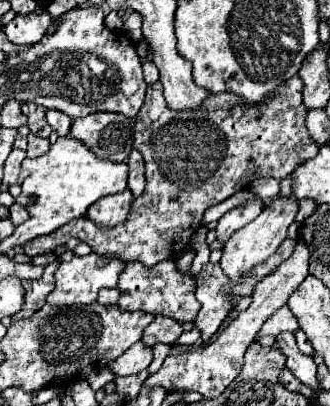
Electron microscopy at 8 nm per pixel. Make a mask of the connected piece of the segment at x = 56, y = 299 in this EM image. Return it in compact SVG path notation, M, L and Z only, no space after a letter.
M90 253L90 255L84 255L84 257L74 257L72 261L62 261L58 271L56 271L56 287L54 291L50 293L50 299L48 303L50 305L76 305L76 303L94 303L96 301L96 295L102 287L116 287L118 283L118 275L124 271L126 263L118 257L110 259L106 265L98 265L102 261L102 255L98 253Z

